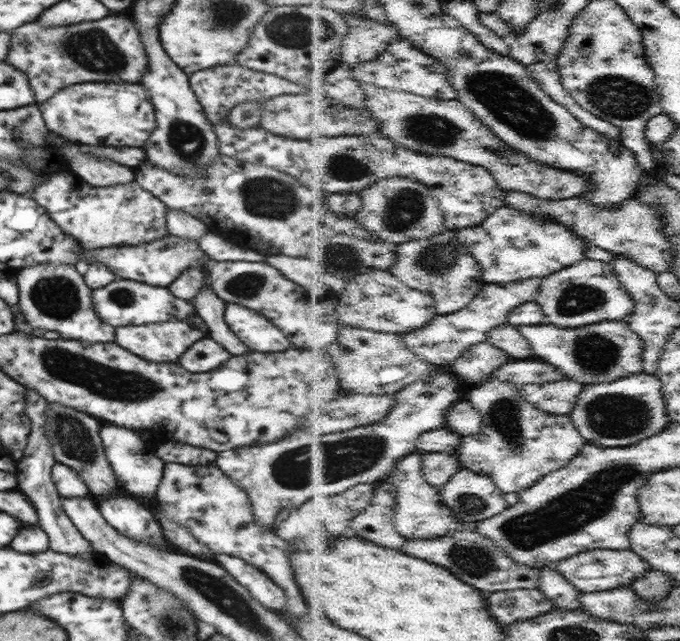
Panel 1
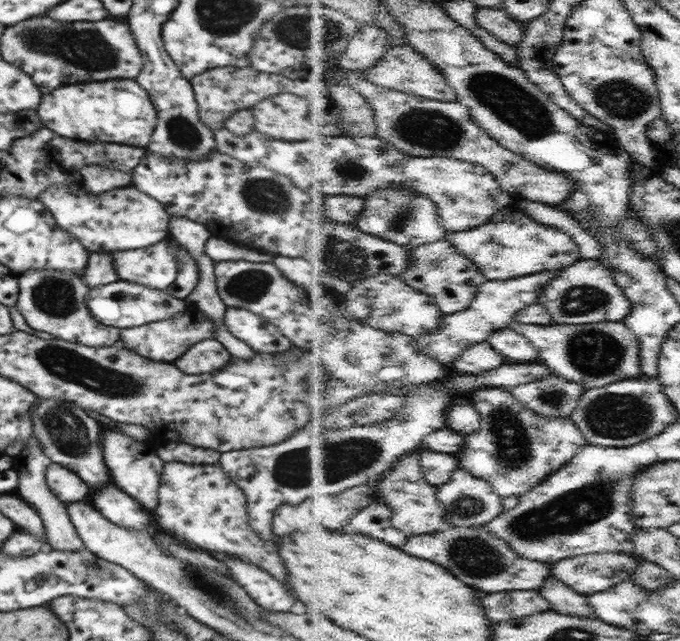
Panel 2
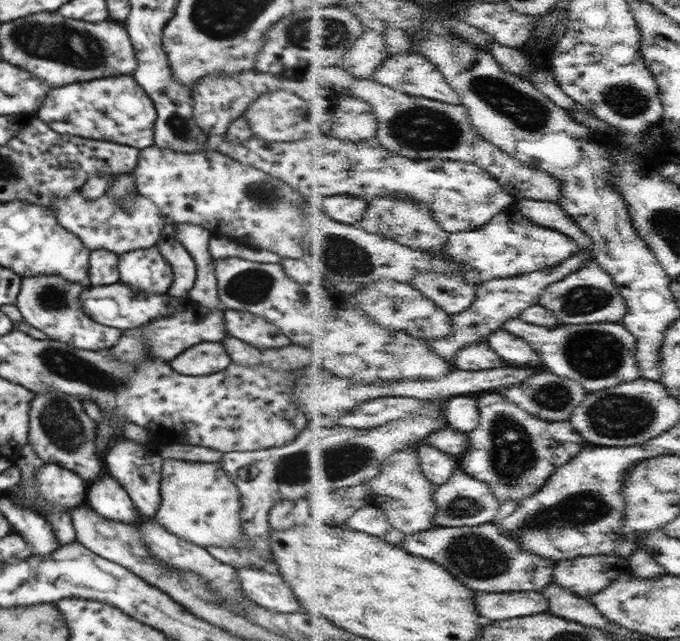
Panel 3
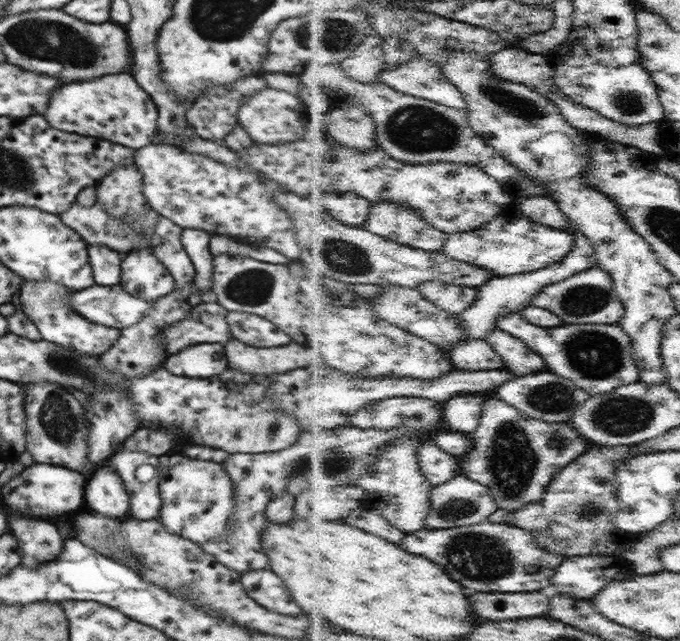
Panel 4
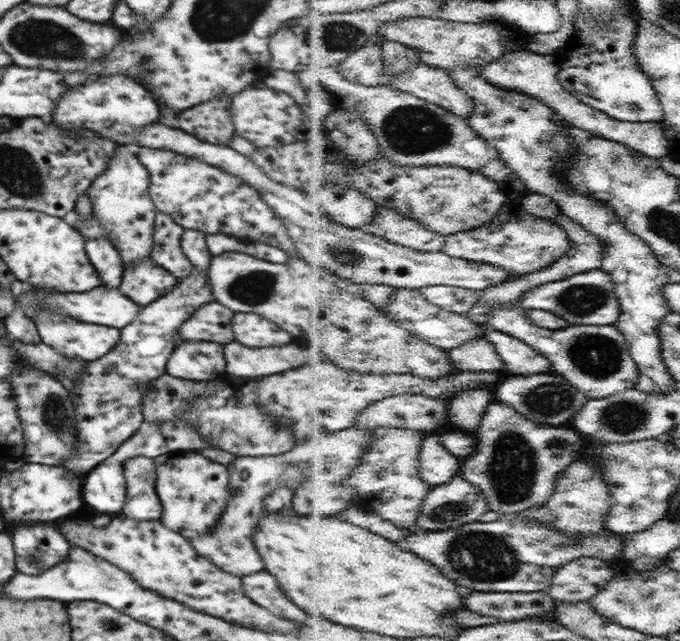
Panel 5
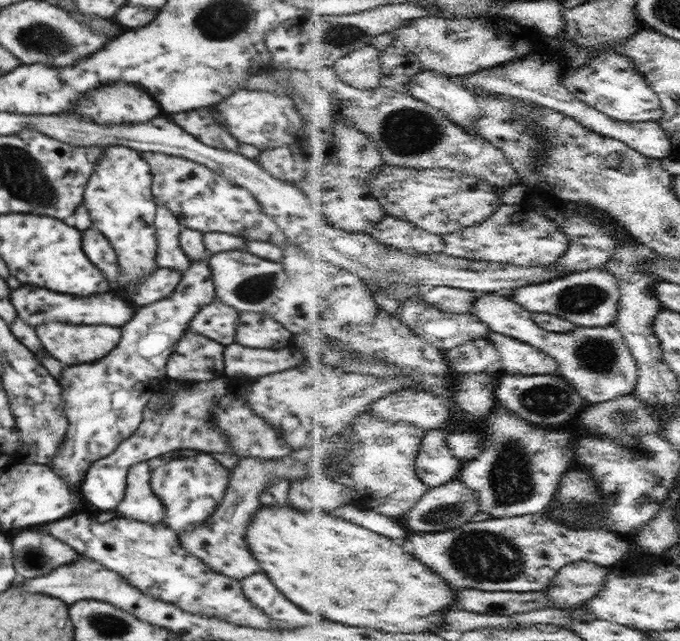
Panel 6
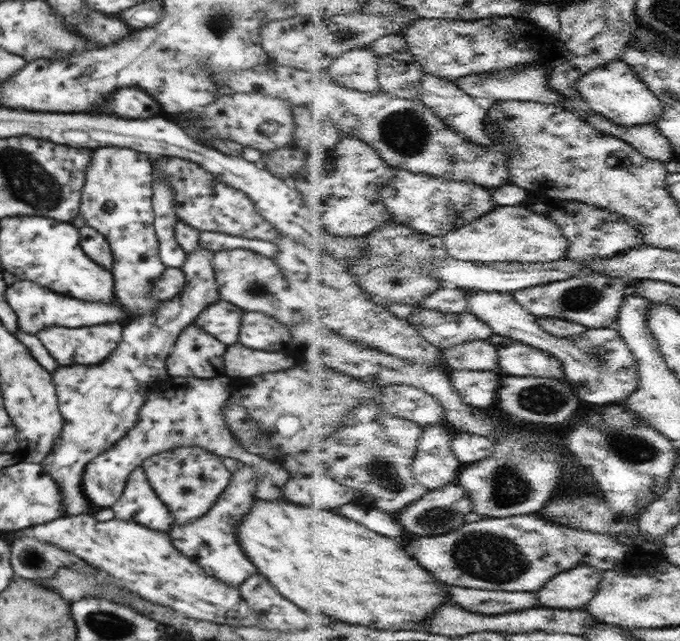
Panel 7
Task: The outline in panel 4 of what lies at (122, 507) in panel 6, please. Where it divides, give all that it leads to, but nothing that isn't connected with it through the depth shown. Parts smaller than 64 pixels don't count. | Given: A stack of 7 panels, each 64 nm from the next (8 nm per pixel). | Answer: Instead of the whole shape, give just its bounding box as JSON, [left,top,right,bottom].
[107,448,162,520]

